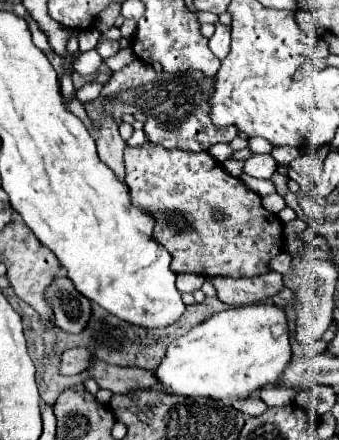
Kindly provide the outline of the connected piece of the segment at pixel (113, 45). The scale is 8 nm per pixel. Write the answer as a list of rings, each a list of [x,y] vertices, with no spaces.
[[[101,38],[99,44],[97,44],[97,52],[99,52],[101,58],[105,60],[105,58],[109,58],[109,56],[113,56],[113,54],[119,52],[119,42],[115,42],[115,40],[107,40],[107,38]]]

